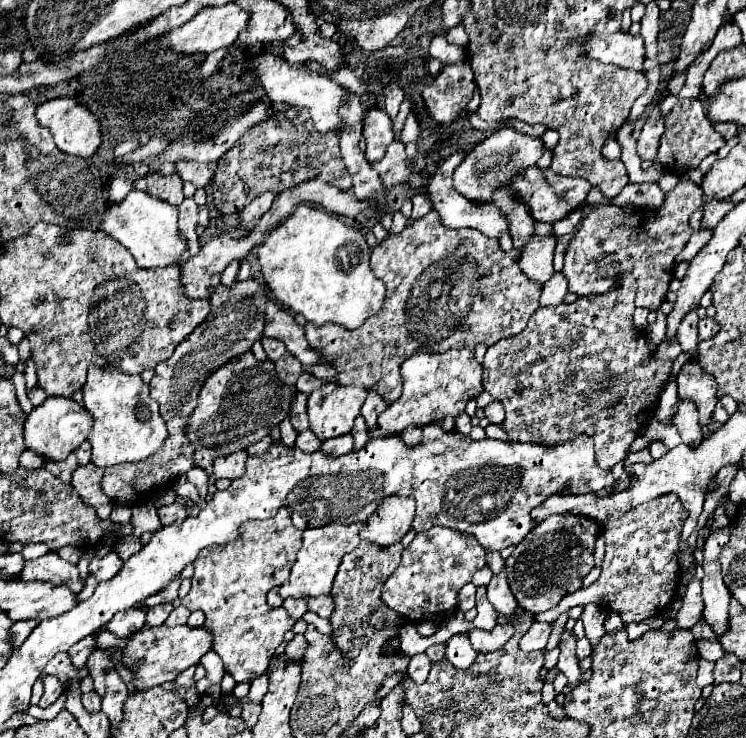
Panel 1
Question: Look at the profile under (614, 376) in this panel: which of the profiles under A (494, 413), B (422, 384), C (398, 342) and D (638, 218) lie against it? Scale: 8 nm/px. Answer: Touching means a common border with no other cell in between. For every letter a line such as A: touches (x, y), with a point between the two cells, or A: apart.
A: touches (503, 408)
B: touches (481, 378)
C: touches (518, 332)
D: touches (615, 285)

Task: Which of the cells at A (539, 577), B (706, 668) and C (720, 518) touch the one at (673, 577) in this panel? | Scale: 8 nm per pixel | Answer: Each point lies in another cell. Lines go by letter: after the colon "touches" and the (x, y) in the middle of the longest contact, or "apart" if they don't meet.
A: touches (559, 603)
B: apart
C: apart

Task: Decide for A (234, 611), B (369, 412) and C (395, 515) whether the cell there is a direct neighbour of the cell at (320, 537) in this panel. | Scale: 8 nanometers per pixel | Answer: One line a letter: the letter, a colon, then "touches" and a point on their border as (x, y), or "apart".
A: touches (295, 559)
B: apart
C: touches (359, 531)

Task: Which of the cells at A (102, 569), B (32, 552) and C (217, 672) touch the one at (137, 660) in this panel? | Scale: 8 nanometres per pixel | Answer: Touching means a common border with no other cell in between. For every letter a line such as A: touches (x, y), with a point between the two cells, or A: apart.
A: apart
B: apart
C: touches (204, 654)

